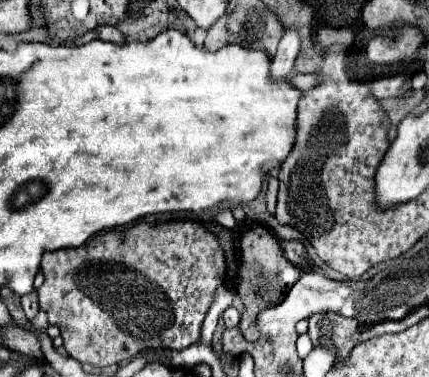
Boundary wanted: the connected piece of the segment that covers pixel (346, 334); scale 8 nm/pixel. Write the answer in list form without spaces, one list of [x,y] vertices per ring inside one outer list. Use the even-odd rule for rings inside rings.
[[[317,313],[309,317],[309,337],[313,345],[319,345],[321,341],[327,345],[335,345],[339,349],[337,361],[341,361],[341,359],[347,359],[345,355],[349,355],[349,351],[361,341],[361,331],[359,331],[357,319],[345,319],[343,315],[337,315],[337,313]]]

